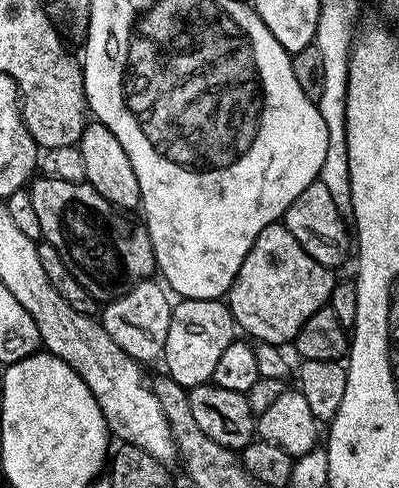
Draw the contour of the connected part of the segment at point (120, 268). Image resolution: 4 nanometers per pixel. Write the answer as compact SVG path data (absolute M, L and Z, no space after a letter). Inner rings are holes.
M37 176L32 179L28 192L39 215L41 238L53 245L63 264L67 264L67 272L71 272L98 303L108 303L136 282L154 277L157 261L151 236L144 225L137 223L136 226L129 219L132 217L118 212L88 182Z

